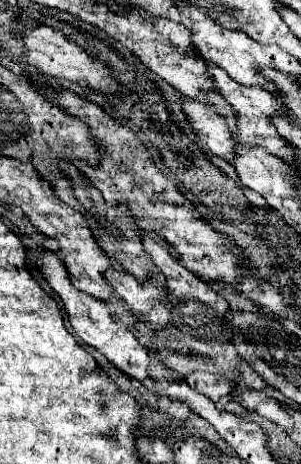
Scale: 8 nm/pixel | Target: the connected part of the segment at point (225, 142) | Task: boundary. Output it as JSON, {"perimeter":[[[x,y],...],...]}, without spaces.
{"perimeter":[[[210,92],[209,104],[185,98],[183,110],[189,116],[191,128],[207,142],[209,150],[227,162],[235,162],[239,140],[235,136],[237,116],[232,106],[218,93]]]}

